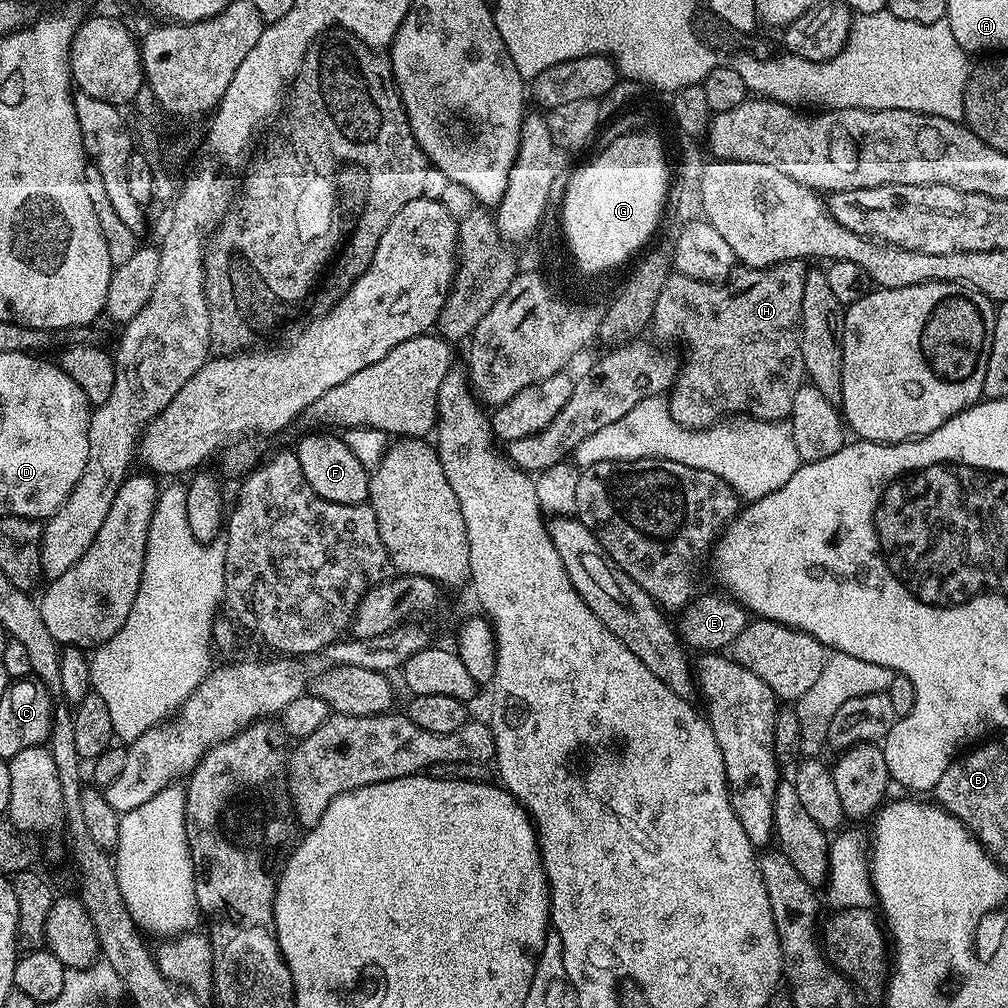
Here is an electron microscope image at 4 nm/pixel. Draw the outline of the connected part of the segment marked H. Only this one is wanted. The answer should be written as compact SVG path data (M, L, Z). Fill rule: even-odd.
M787 260L784 264L767 269L768 280L752 280L753 273L748 270L723 282L695 280L679 274L669 276L658 295L650 328L656 331L657 341L684 340L688 347L667 397L674 422L683 428L707 430L713 424L737 414L747 414L753 420L791 417L794 394L798 394L806 380L800 357L800 315L802 290L806 290L808 270L809 265L805 261Z

